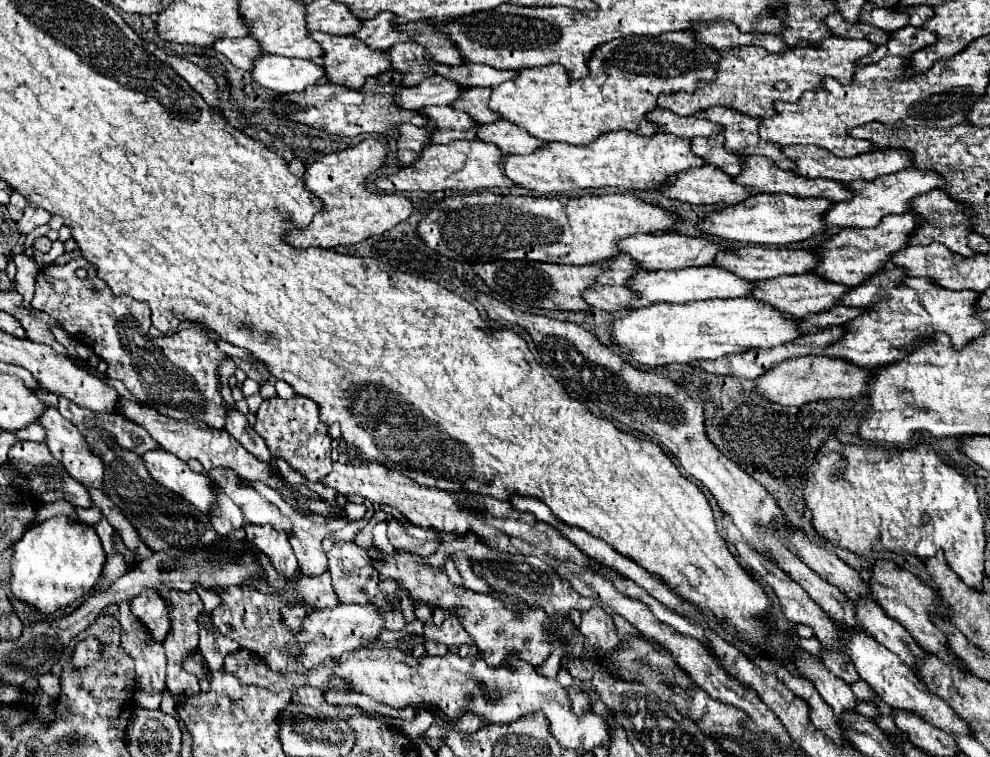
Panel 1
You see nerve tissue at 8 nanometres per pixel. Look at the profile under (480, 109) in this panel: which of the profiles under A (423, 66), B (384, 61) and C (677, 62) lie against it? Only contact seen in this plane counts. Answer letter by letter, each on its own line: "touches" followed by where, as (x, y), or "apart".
A: apart
B: apart
C: touches (490, 107)

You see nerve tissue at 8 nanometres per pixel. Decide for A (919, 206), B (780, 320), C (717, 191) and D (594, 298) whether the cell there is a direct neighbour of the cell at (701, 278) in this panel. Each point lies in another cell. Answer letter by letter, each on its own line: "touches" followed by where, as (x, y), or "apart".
A: apart
B: touches (702, 299)
C: apart
D: touches (632, 291)

